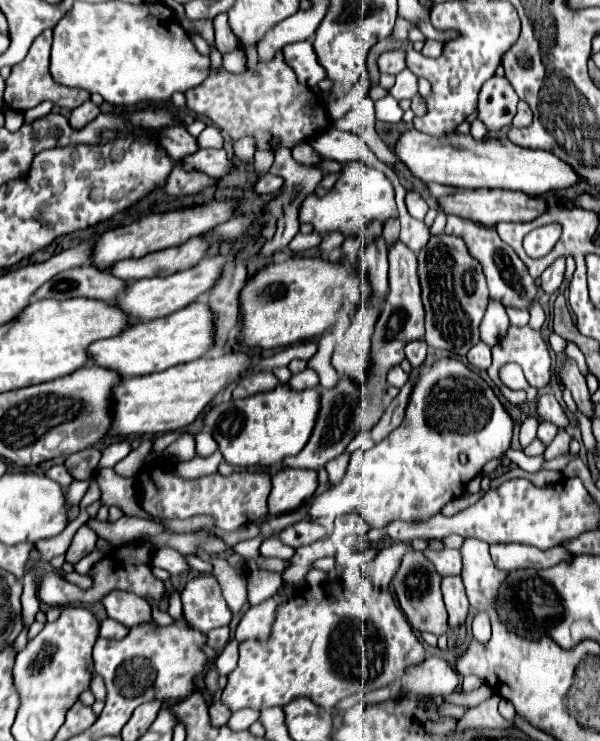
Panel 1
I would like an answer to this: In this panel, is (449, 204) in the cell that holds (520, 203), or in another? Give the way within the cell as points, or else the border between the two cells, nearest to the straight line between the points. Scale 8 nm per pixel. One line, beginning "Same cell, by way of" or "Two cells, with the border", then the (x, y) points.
Same cell, by way of (486, 213)

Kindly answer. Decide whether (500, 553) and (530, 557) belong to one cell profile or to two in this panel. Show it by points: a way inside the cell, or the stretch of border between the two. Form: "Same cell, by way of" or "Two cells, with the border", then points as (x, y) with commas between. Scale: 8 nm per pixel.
Same cell, by way of (531, 554)

